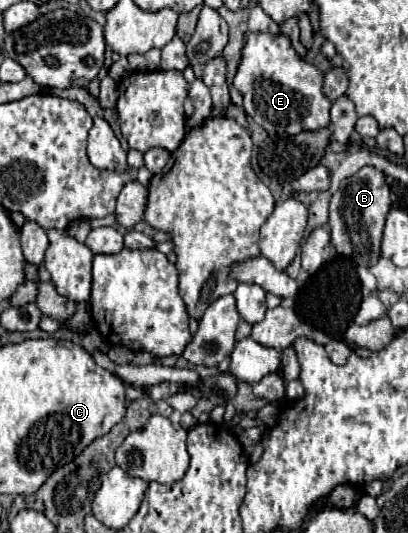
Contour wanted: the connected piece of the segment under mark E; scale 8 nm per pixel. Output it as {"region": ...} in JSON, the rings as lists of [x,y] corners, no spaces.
{"region":[[[248,33],[244,53],[242,53],[242,63],[240,63],[238,73],[234,77],[234,87],[244,97],[244,111],[258,125],[262,125],[268,133],[298,135],[300,131],[324,129],[330,123],[330,105],[332,103],[322,93],[322,75],[314,65],[298,59],[288,35],[270,37],[270,33]]]}

